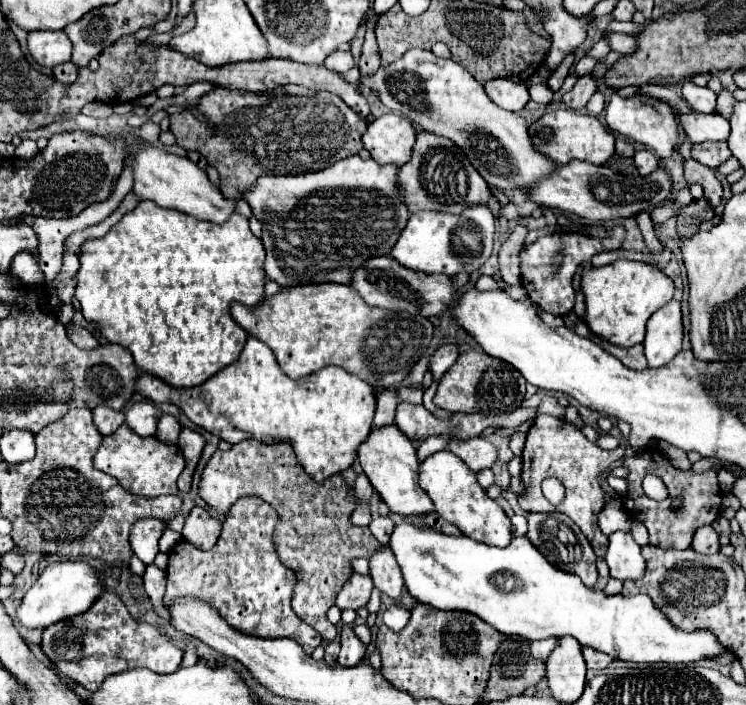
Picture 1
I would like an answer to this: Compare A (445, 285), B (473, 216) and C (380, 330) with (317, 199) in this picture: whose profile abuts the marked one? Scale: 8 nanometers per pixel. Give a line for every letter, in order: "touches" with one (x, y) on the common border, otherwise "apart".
A: touches (365, 263)
B: touches (400, 233)
C: touches (315, 283)

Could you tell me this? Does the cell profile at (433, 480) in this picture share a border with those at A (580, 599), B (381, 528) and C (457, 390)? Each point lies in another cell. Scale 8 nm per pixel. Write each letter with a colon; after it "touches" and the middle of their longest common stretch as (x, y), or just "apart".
A: touches (487, 544)
B: apart
C: apart

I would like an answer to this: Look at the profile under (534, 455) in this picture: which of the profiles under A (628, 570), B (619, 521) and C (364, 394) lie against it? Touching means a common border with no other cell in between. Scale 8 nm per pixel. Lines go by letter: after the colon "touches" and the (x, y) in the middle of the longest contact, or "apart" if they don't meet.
A: touches (606, 547)
B: touches (597, 521)
C: apart

